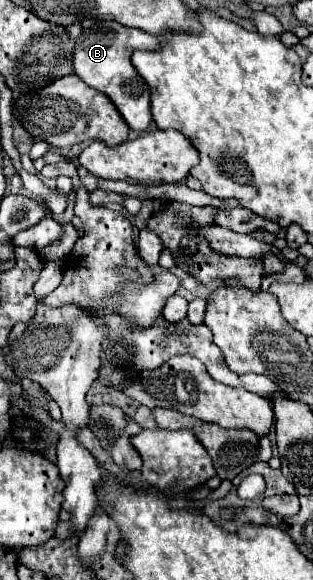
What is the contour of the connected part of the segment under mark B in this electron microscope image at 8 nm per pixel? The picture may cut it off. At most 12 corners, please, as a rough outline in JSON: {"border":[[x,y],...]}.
{"border":[[98,21],[76,39],[74,73],[150,125],[150,89],[130,63],[158,37]]}

